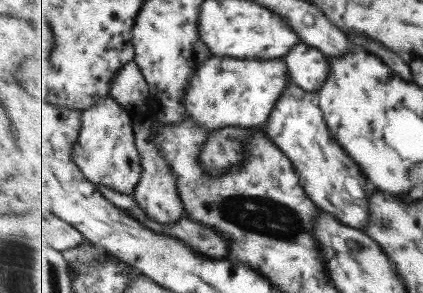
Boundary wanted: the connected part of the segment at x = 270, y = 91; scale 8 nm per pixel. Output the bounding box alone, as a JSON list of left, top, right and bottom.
[185,57,294,130]

